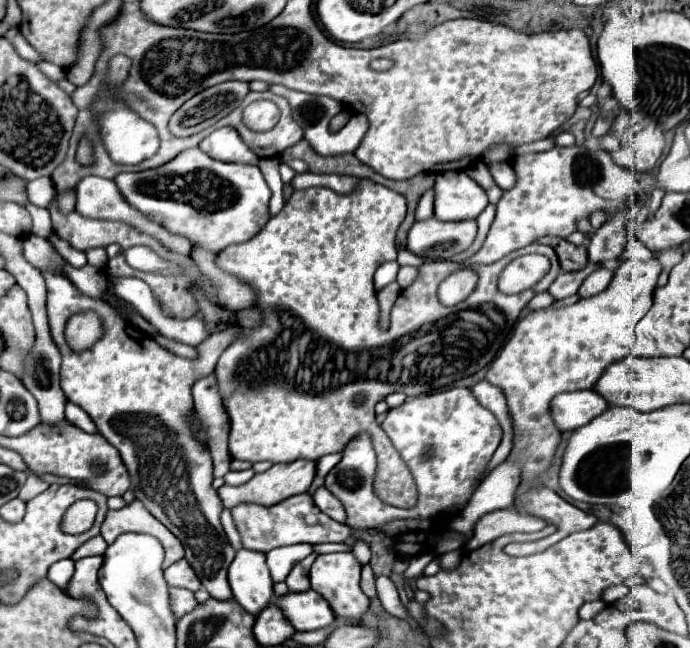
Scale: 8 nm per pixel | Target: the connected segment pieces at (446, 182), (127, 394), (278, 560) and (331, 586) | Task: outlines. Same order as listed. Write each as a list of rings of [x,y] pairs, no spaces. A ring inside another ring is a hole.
[[[442,173],[436,177],[436,199],[434,199],[434,217],[440,217],[442,221],[448,221],[444,217],[472,217],[476,219],[488,205],[488,197],[484,189],[474,183],[466,173]]]
[[[44,273],[46,287],[48,287],[48,319],[50,319],[50,331],[52,337],[62,353],[62,369],[60,369],[60,387],[68,401],[82,407],[92,421],[96,423],[98,431],[114,445],[124,465],[128,467],[128,473],[132,477],[132,491],[136,499],[160,521],[164,523],[184,545],[186,549],[186,561],[192,565],[196,575],[200,577],[204,589],[214,599],[230,599],[232,589],[226,579],[228,565],[234,559],[234,549],[230,547],[222,525],[220,525],[220,511],[222,501],[218,493],[212,489],[212,457],[208,447],[196,439],[192,425],[192,413],[194,413],[194,401],[192,401],[192,385],[214,371],[216,361],[220,353],[226,349],[226,345],[238,335],[238,327],[228,327],[220,333],[210,335],[206,341],[202,341],[196,347],[198,357],[196,359],[184,359],[178,357],[166,349],[162,349],[152,337],[144,331],[140,331],[136,325],[130,325],[128,321],[122,321],[120,317],[114,317],[110,313],[110,305],[102,305],[102,301],[90,301],[90,297],[82,297],[82,293],[74,291],[74,285],[66,281],[64,277],[58,277],[56,273]],[[80,311],[94,311],[102,319],[102,339],[100,343],[94,343],[90,349],[84,351],[72,351],[66,343],[64,329],[72,315]]]
[[[298,543],[298,545],[278,547],[278,549],[268,551],[266,557],[268,557],[268,567],[270,567],[270,573],[272,573],[272,579],[276,583],[284,581],[288,577],[290,569],[298,561],[302,561],[310,551],[312,551],[312,545],[308,545],[308,543]]]
[[[328,553],[328,555],[318,555],[312,569],[310,569],[310,581],[312,589],[322,593],[322,597],[328,601],[328,605],[334,609],[334,615],[340,619],[348,621],[362,621],[364,613],[370,607],[370,599],[364,595],[360,589],[360,571],[362,565],[352,553]]]

